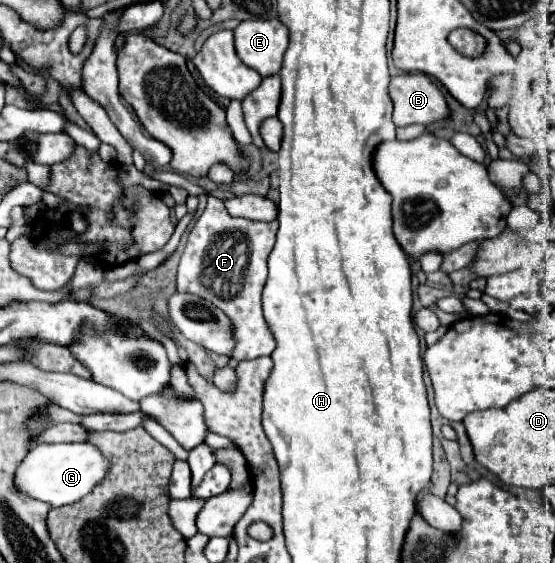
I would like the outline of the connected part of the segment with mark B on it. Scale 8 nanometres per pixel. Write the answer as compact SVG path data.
M400 74L390 80L390 96L394 102L394 124L430 126L450 116L444 94L430 82L426 74Z

